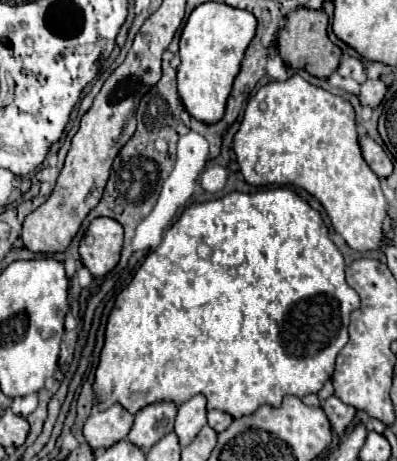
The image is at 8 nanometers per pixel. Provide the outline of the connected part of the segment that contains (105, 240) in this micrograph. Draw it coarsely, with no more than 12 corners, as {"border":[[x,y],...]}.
{"border":[[95,218],[79,242],[81,262],[93,278],[115,268],[123,228]]}

